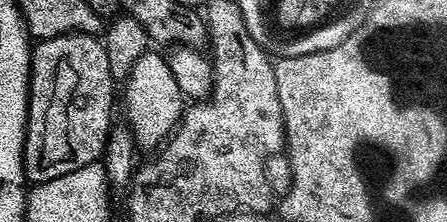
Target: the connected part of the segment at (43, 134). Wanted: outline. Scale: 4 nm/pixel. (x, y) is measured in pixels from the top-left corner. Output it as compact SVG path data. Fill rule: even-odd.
M69 33L38 41L30 53L28 126L25 127L24 168L26 179L42 184L83 166L96 163L105 152L106 138L113 125L113 87L104 43L90 33Z

